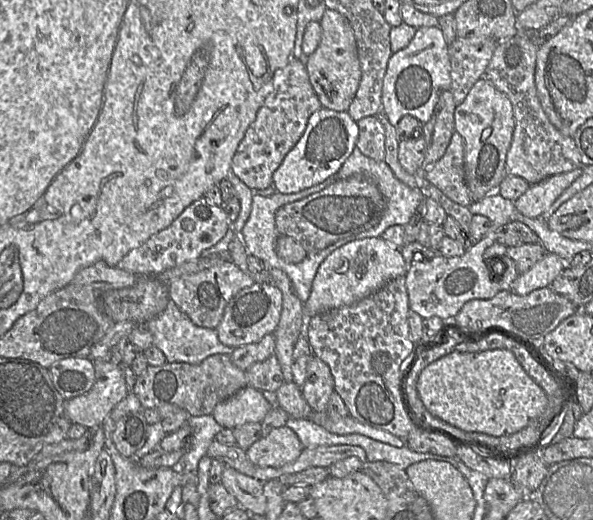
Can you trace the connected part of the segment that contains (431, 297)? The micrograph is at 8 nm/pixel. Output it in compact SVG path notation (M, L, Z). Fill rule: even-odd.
M492 224L487 234L479 241L474 241L461 256L438 255L407 266L405 278L410 309L424 319L437 316L446 321L454 319L467 301L493 298L500 291L500 285L483 255L496 242L499 227L501 226Z

